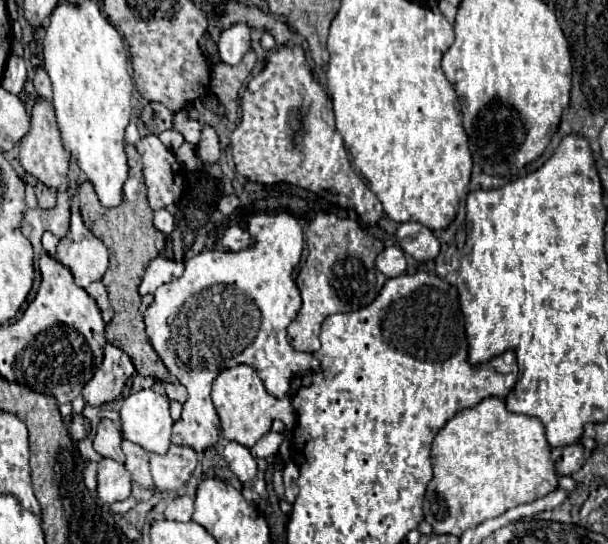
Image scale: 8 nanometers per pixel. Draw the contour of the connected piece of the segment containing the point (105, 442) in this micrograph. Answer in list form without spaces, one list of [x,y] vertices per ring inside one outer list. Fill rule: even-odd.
[[[102,419],[94,437],[94,449],[102,455],[102,457],[110,457],[118,463],[124,463],[124,453],[122,453],[122,433],[120,429],[110,421],[110,419]]]

